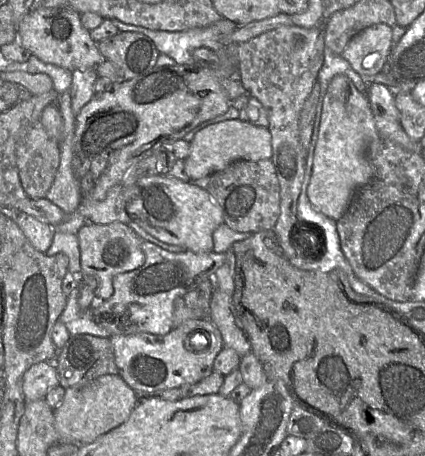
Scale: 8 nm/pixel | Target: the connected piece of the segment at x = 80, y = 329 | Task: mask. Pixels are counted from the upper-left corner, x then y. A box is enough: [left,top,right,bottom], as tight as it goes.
[58,288,111,337]

